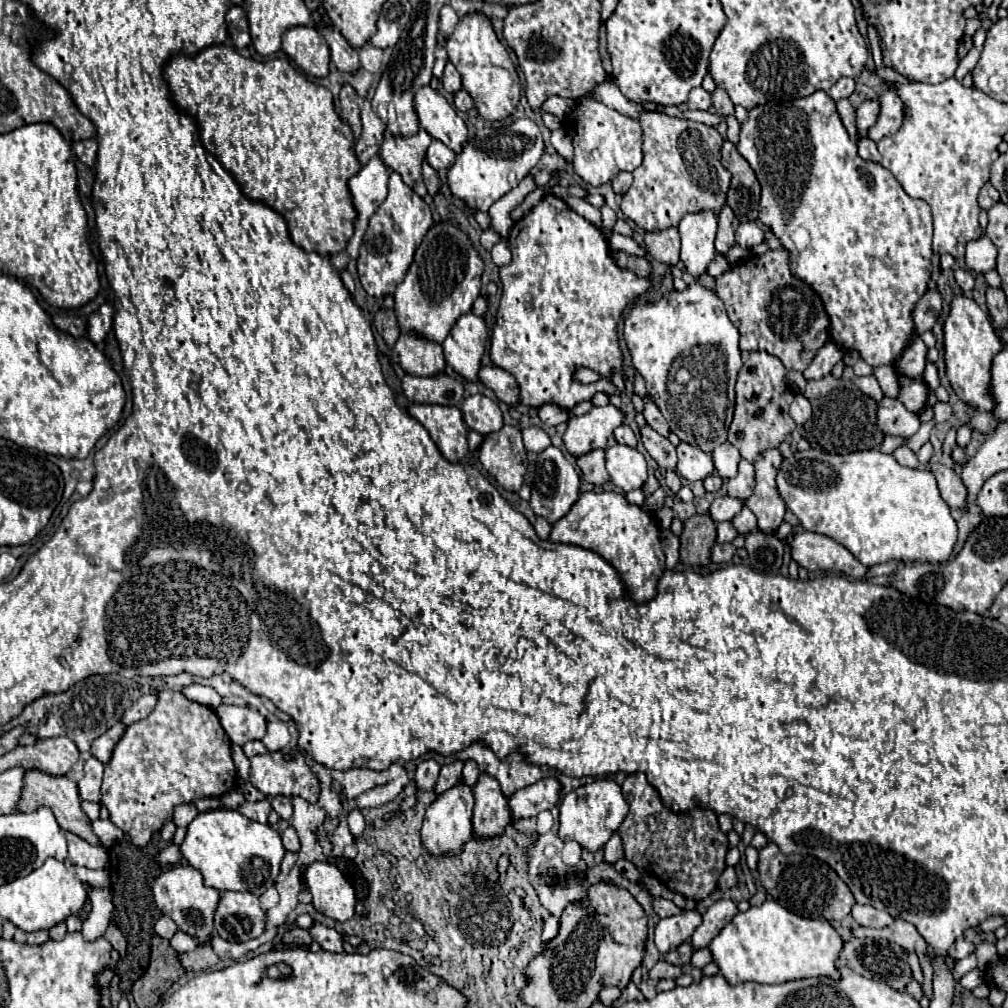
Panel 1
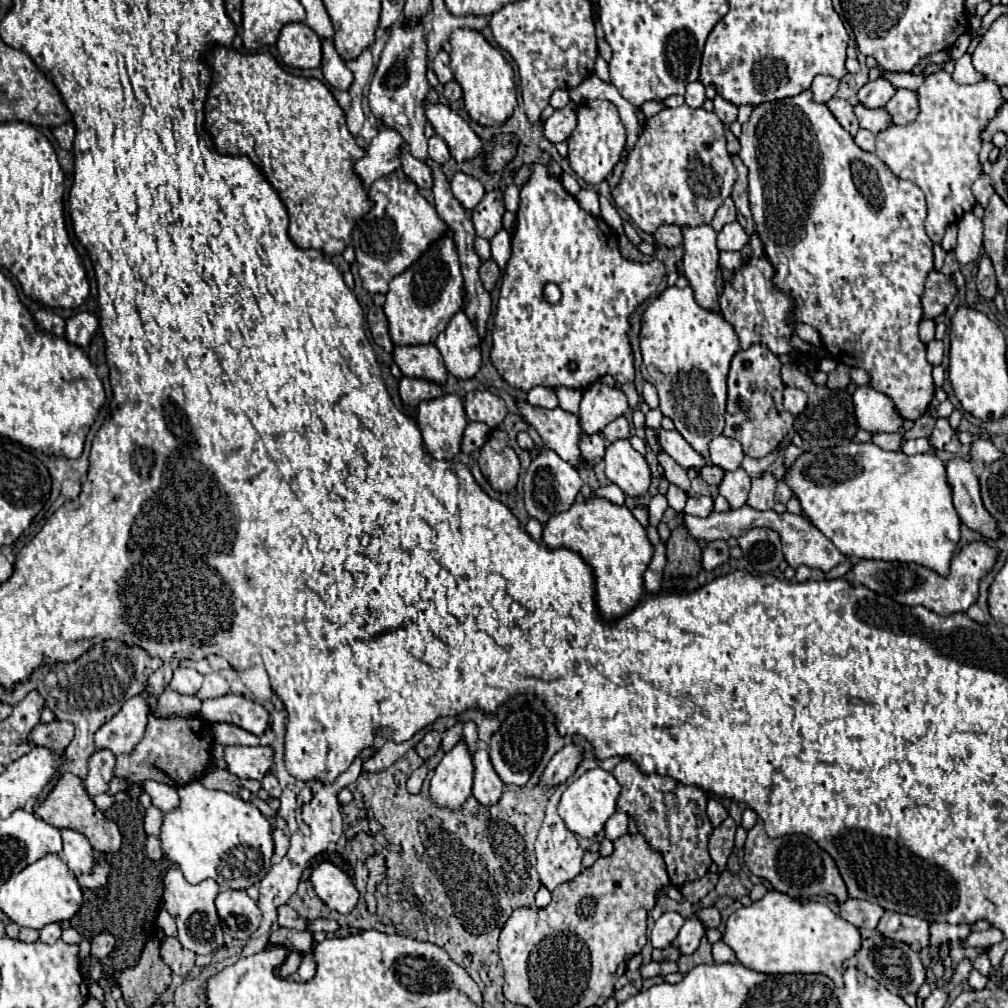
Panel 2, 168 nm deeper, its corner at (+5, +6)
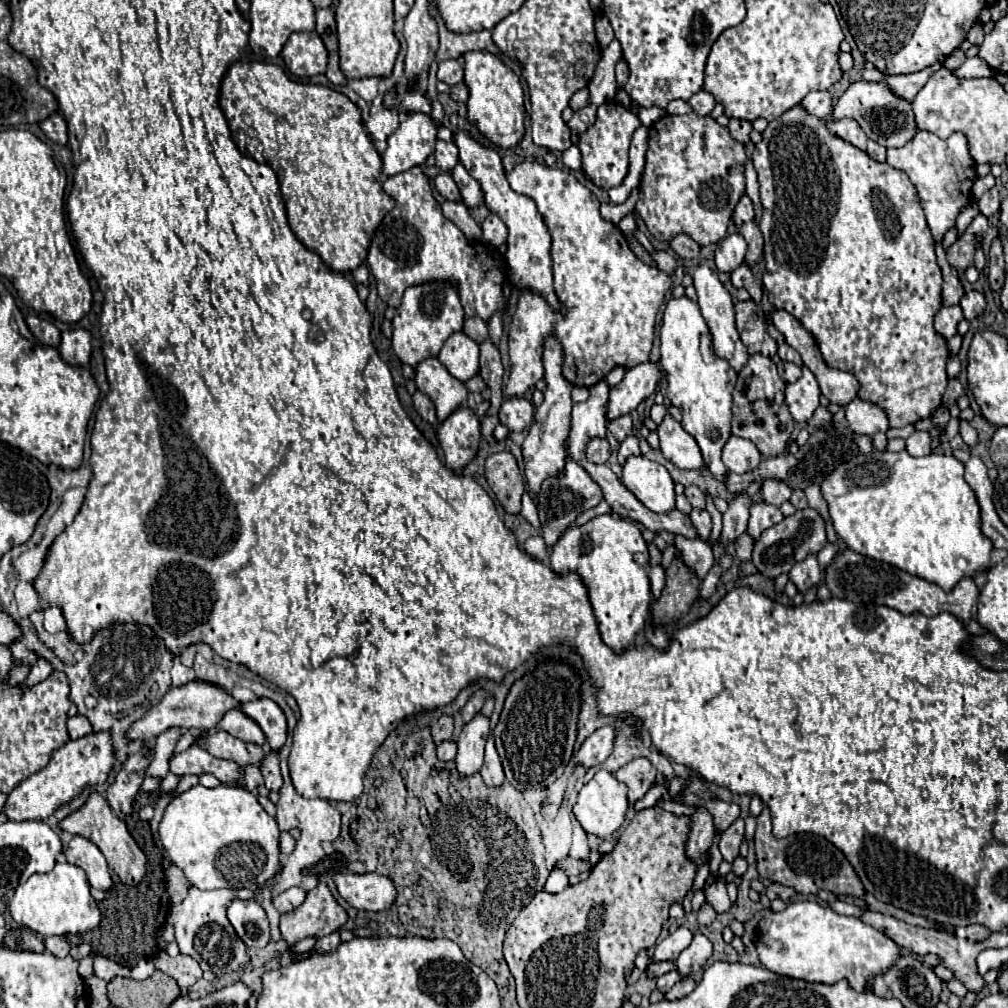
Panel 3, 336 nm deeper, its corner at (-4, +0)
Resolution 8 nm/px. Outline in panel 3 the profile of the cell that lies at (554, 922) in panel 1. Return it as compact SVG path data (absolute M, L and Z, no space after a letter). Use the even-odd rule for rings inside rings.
M555 867L555 869L551 871L551 875L547 877L545 891L547 891L547 893L551 893L551 895L555 895L555 893L561 893L567 885L569 885L569 881L567 881L565 873L563 873L561 869L557 869L557 867Z

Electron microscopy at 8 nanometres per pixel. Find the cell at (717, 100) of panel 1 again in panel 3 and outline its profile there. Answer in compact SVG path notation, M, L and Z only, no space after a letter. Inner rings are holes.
M729 119L729 131L731 131L731 137L737 139L739 143L749 143L749 133L751 133L751 123L749 121L743 121L743 119Z

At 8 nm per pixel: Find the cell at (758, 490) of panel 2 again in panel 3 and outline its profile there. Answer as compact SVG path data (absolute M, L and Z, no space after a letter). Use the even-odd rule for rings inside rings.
M759 501L759 503L753 503L751 505L751 517L749 517L749 527L747 527L747 533L757 539L767 527L773 527L777 523L783 521L783 513L779 511L779 507L775 505L769 505L765 501Z

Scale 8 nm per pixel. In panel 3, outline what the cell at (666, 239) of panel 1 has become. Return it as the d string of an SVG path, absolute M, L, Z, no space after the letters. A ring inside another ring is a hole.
M685 233L675 235L675 237L669 241L669 245L671 245L671 249L673 249L679 257L683 257L683 259L695 259L695 257L699 255L699 245L697 245L689 235L685 235Z

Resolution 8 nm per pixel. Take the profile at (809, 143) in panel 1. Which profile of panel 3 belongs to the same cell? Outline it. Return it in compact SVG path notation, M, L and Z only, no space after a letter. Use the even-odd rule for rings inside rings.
M797 105L789 111L785 111L781 117L769 121L767 129L761 135L763 135L763 139L755 145L751 159L753 159L757 175L759 175L761 205L763 205L763 215L759 221L759 229L765 237L763 257L765 257L765 267L767 267L767 275L763 275L763 287L769 291L769 299L771 299L773 307L785 309L797 321L801 321L801 325L809 333L813 333L813 337L821 349L821 355L829 367L849 371L859 379L859 383L861 383L859 397L885 409L891 427L905 427L905 425L917 423L919 419L931 417L937 411L937 407L941 405L941 397L947 389L945 365L949 359L949 349L945 345L945 339L939 333L935 333L935 329L933 329L933 317L941 309L941 283L943 281L941 281L941 269L937 265L937 255L935 255L935 239L929 231L925 211L921 207L915 185L903 171L897 171L897 169L889 167L887 163L879 163L879 161L867 157L865 151L861 151L855 145L833 135L825 127L825 121L815 115L809 115L803 109L803 105Z

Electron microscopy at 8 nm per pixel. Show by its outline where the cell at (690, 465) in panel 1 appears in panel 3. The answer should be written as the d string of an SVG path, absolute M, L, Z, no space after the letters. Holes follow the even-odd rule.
M671 413L665 415L663 423L657 429L661 439L661 453L679 469L703 469L705 461L697 441L677 423Z

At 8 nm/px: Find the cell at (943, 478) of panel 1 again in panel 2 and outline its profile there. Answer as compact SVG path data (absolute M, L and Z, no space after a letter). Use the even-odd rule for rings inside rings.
M956 457L946 463L946 473L948 473L948 483L954 489L954 507L962 523L988 539L998 539L1002 533L994 517L982 505L980 485L974 473L974 465L970 465L968 459Z

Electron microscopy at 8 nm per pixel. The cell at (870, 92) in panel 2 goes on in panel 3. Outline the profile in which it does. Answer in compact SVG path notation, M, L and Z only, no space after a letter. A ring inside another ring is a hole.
M931 65L919 73L911 73L911 75L889 75L887 77L887 87L893 91L893 95L911 101L915 97L915 93L919 93L919 89L927 83L929 75L933 71L937 71L941 65Z

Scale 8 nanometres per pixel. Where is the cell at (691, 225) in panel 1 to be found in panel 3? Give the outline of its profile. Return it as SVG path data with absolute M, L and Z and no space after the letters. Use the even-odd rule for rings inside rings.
M695 269L693 273L693 287L697 291L697 303L701 307L701 313L709 325L711 337L713 337L713 347L715 353L723 359L727 359L731 363L731 367L735 371L739 371L745 363L747 363L747 349L743 345L743 341L739 339L739 333L735 329L735 311L733 311L733 299L729 295L729 291L723 287L723 283L719 281L717 273L713 269Z

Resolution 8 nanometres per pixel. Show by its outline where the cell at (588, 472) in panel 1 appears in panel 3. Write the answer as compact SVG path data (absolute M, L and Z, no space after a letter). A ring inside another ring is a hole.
M591 439L587 445L587 459L593 463L607 463L611 455L607 439Z

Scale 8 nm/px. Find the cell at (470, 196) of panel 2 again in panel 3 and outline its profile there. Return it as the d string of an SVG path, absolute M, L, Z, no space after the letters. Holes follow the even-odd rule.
M457 163L457 167L453 169L451 177L453 177L453 181L457 183L459 193L461 193L461 199L463 199L463 203L465 203L469 209L475 209L475 207L479 207L479 205L485 203L485 201L483 201L483 189L481 189L479 181L473 179L461 163Z

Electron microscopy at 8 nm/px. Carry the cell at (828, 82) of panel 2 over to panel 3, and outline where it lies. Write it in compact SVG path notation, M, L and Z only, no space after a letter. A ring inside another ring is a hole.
M811 91L803 101L801 105L815 117L819 119L827 119L833 111L833 101L831 101L831 93L829 91Z

